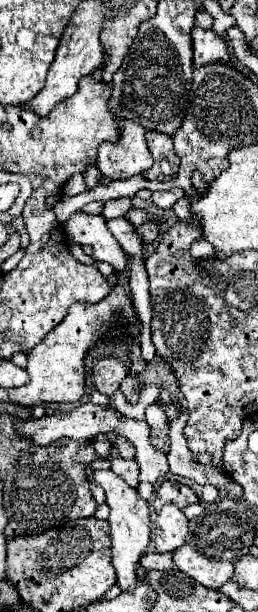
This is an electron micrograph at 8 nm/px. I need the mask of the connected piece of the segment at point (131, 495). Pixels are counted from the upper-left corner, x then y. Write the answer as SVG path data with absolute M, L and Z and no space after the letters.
M91 470L91 478L97 486L101 486L105 490L105 498L107 498L107 506L111 508L111 514L107 518L109 526L111 526L111 542L113 542L113 556L111 556L111 564L115 566L117 572L117 584L121 590L133 590L137 584L137 562L139 558L145 554L147 544L149 544L149 504L139 498L137 490L131 488L121 476L117 476L113 470Z

